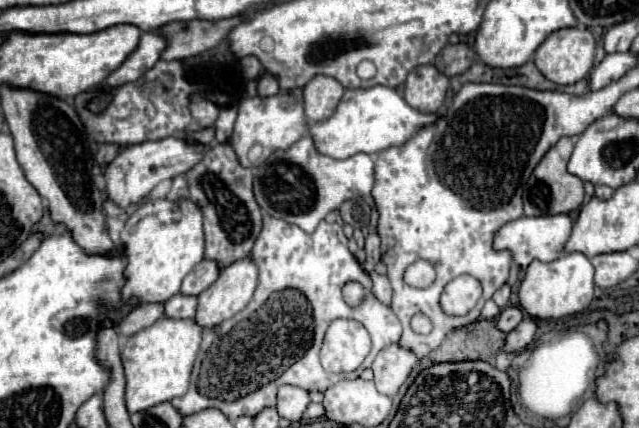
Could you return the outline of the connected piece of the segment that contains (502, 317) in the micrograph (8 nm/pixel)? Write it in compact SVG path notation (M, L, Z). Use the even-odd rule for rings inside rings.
M509 306L509 308L505 308L505 310L499 314L497 326L499 326L499 330L503 330L503 332L511 332L521 320L523 320L523 310L517 308L517 306Z

